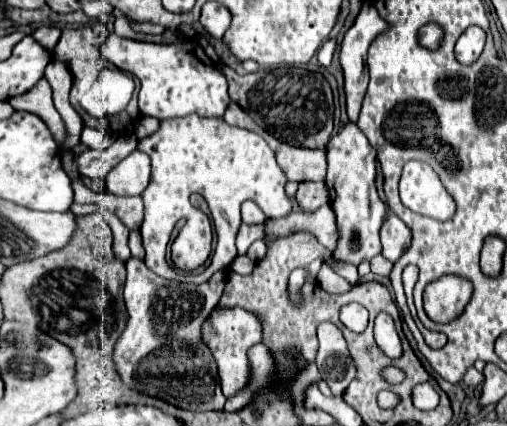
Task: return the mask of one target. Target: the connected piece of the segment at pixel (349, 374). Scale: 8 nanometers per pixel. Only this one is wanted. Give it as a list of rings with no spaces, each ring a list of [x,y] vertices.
[[[322,323],[318,327],[318,341],[320,341],[320,349],[316,355],[318,371],[332,389],[332,393],[342,395],[350,381],[356,377],[356,365],[348,353],[348,343],[334,323]]]

